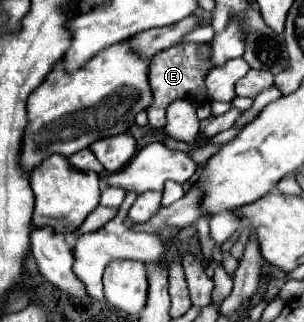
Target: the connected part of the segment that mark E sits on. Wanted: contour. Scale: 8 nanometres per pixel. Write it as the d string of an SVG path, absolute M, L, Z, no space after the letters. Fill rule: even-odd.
M176 44L172 48L166 48L164 52L156 54L150 60L148 82L150 82L150 90L152 90L152 104L148 106L146 112L148 112L148 120L150 120L152 128L164 128L166 126L166 108L168 108L170 102L174 102L178 98L196 100L194 98L196 90L206 100L204 78L206 78L208 70L212 68L212 64L208 62L208 56L210 56L208 46L200 46L200 44Z

